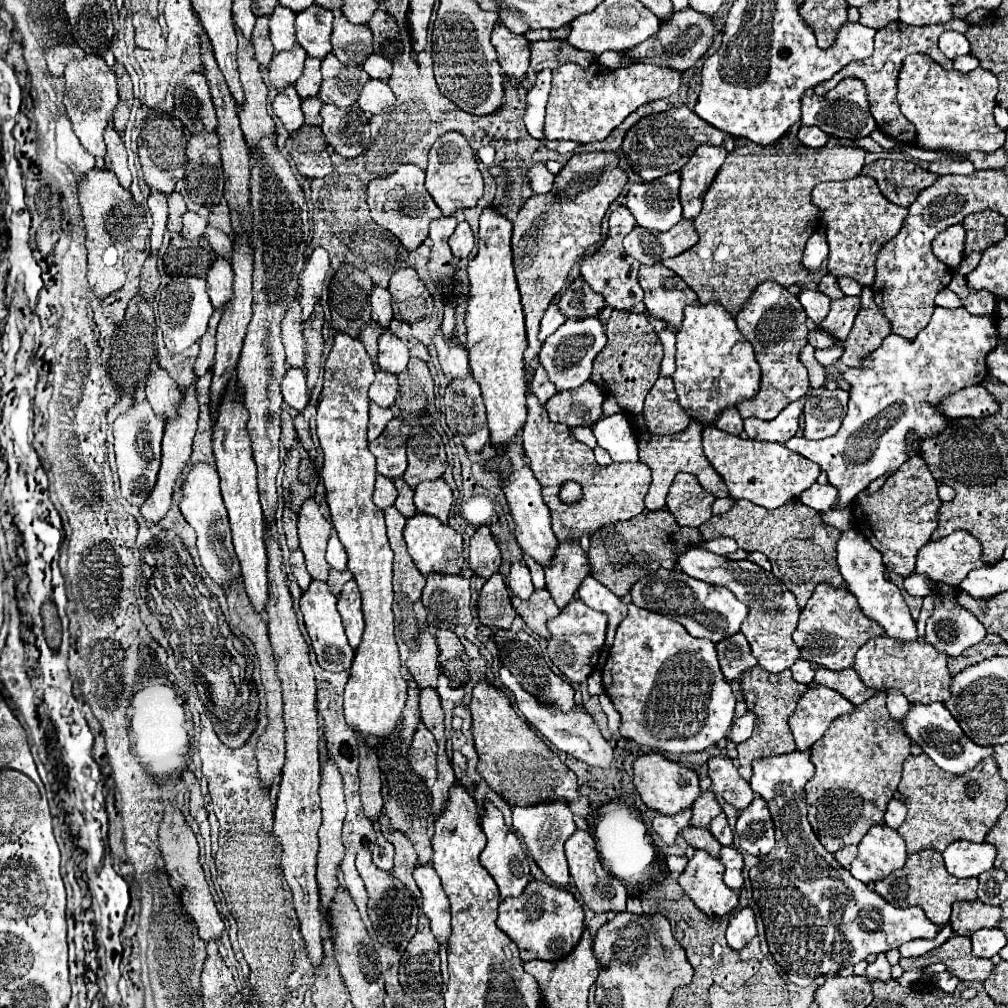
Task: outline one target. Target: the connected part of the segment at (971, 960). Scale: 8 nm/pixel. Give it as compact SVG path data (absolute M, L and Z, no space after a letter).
M953 935L947 943L943 943L941 947L925 953L919 959L901 959L899 965L909 971L909 969L923 969L931 963L943 963L947 967L949 973L953 973L955 977L959 977L961 981L985 981L994 968L994 964L990 959L975 957L971 953L971 941L969 937L961 937L961 935Z

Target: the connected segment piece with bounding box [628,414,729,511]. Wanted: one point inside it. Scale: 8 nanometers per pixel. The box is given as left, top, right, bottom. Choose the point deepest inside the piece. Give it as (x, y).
(666, 456)

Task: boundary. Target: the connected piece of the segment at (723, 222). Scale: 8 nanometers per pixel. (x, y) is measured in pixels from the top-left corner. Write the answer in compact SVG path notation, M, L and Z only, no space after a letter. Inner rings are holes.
M795 123L795 127L791 127L791 131L771 147L761 147L747 139L743 143L735 143L735 151L729 153L721 165L703 199L703 211L695 219L699 243L663 263L697 293L701 303L719 303L735 317L759 283L771 279L783 287L791 287L793 283L807 279L809 271L803 269L801 255L807 239L819 225L817 211L811 205L811 189L821 181L843 181L859 175L865 165L867 151L861 147L837 147L837 141L831 141L821 149L811 149L797 139L797 131L799 123Z

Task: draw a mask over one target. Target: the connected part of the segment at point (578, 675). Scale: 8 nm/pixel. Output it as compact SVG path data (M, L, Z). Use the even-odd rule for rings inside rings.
M579 599L571 601L567 609L561 609L561 613L547 623L551 639L547 645L549 659L557 669L571 681L571 683L581 683L585 681L597 667L603 641L605 641L605 627L607 627L607 615L601 611L595 611L587 607L585 603L579 603Z

